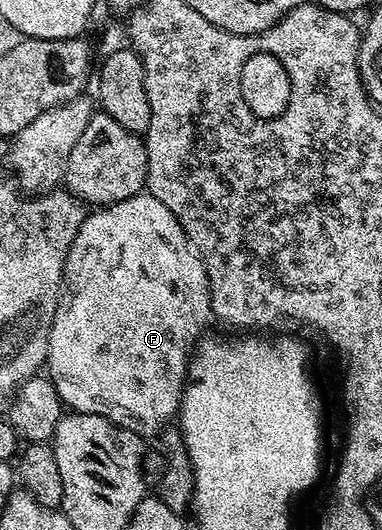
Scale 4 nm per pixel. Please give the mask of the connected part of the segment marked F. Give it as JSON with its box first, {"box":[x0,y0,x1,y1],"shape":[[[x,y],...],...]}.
{"box":[46,194,212,438],"shape":[[[141,194],[126,198],[117,204],[97,207],[87,213],[68,251],[64,279],[67,292],[66,303],[57,311],[52,323],[46,365],[46,375],[58,390],[61,405],[67,406],[73,412],[101,416],[109,420],[111,424],[115,424],[117,428],[127,428],[129,432],[139,432],[141,436],[151,438],[155,432],[162,431],[171,420],[173,423],[177,419],[180,399],[188,378],[190,353],[195,349],[201,337],[205,335],[204,327],[207,326],[208,320],[210,321],[212,316],[212,291],[208,289],[208,275],[199,254],[188,241],[187,234],[174,218],[174,214],[170,214],[170,210],[166,210],[166,206],[162,206],[162,202],[158,202],[158,198]]]}

